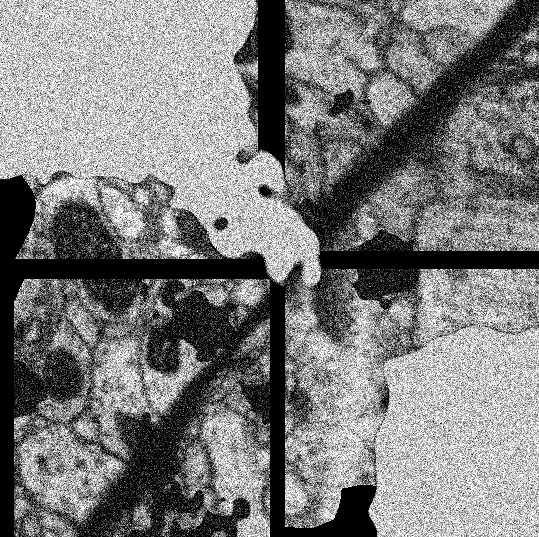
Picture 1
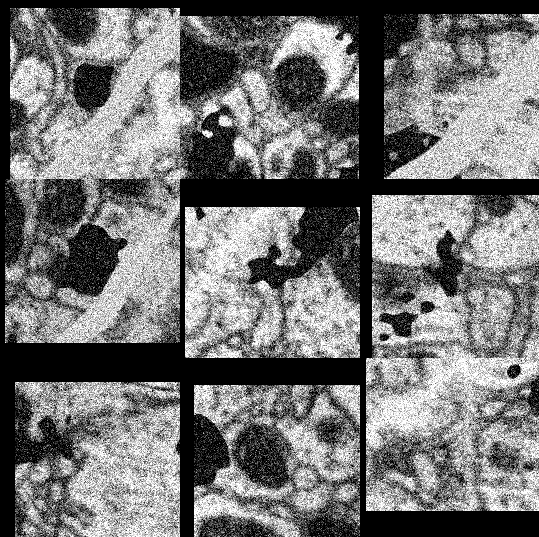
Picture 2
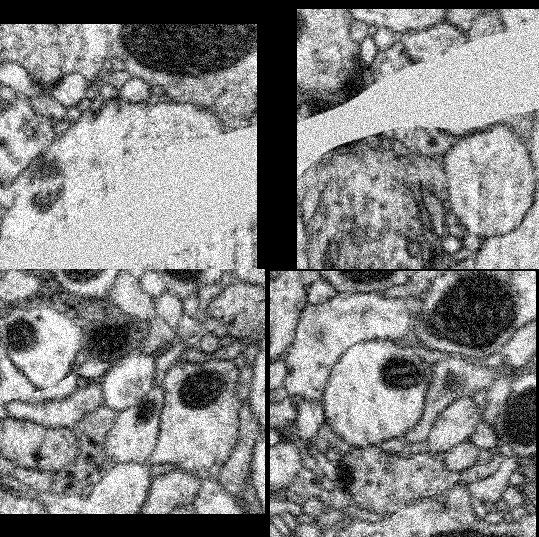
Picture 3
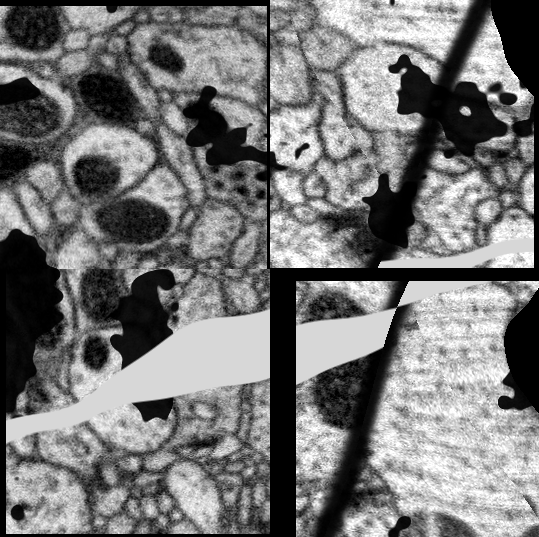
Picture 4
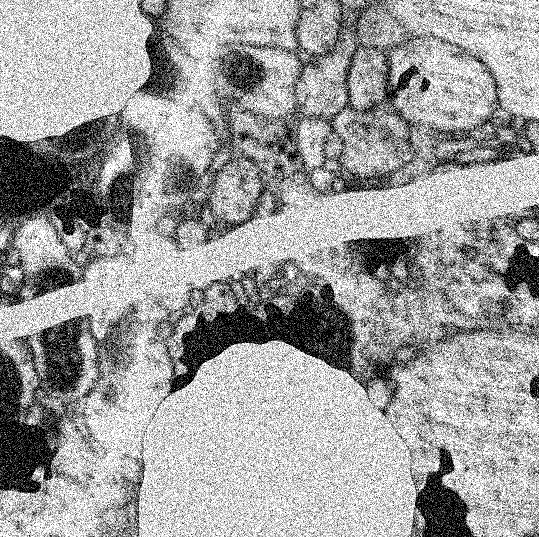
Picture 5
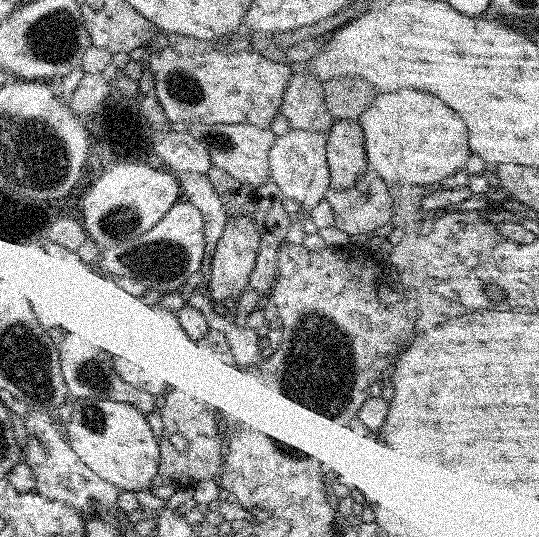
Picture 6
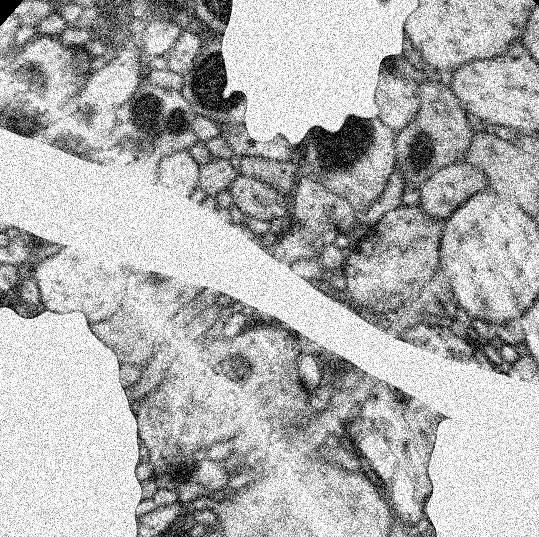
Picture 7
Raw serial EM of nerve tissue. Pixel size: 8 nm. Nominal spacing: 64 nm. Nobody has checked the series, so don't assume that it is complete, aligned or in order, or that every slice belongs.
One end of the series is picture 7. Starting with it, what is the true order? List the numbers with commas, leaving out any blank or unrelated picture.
7, 2, 5, 4, 6, 3, 1

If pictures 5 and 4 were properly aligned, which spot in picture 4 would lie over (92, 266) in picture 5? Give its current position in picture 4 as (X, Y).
(58, 247)

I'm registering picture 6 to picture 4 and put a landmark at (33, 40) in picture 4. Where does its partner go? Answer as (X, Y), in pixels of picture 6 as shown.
(59, 52)

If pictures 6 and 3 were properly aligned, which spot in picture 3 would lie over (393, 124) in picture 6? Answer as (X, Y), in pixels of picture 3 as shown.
(501, 169)

